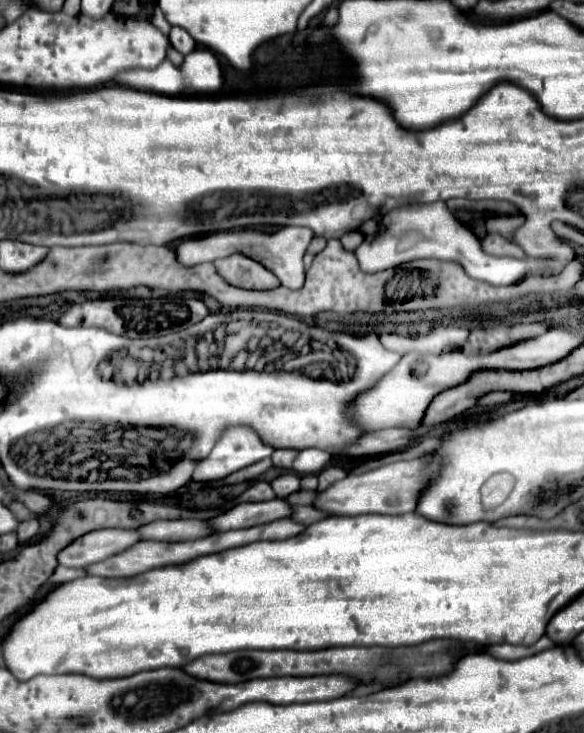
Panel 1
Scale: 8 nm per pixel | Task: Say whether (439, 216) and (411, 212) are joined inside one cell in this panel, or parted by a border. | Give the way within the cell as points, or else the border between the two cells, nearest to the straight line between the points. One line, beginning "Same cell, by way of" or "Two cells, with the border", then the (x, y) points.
Same cell, by way of (425, 216)

